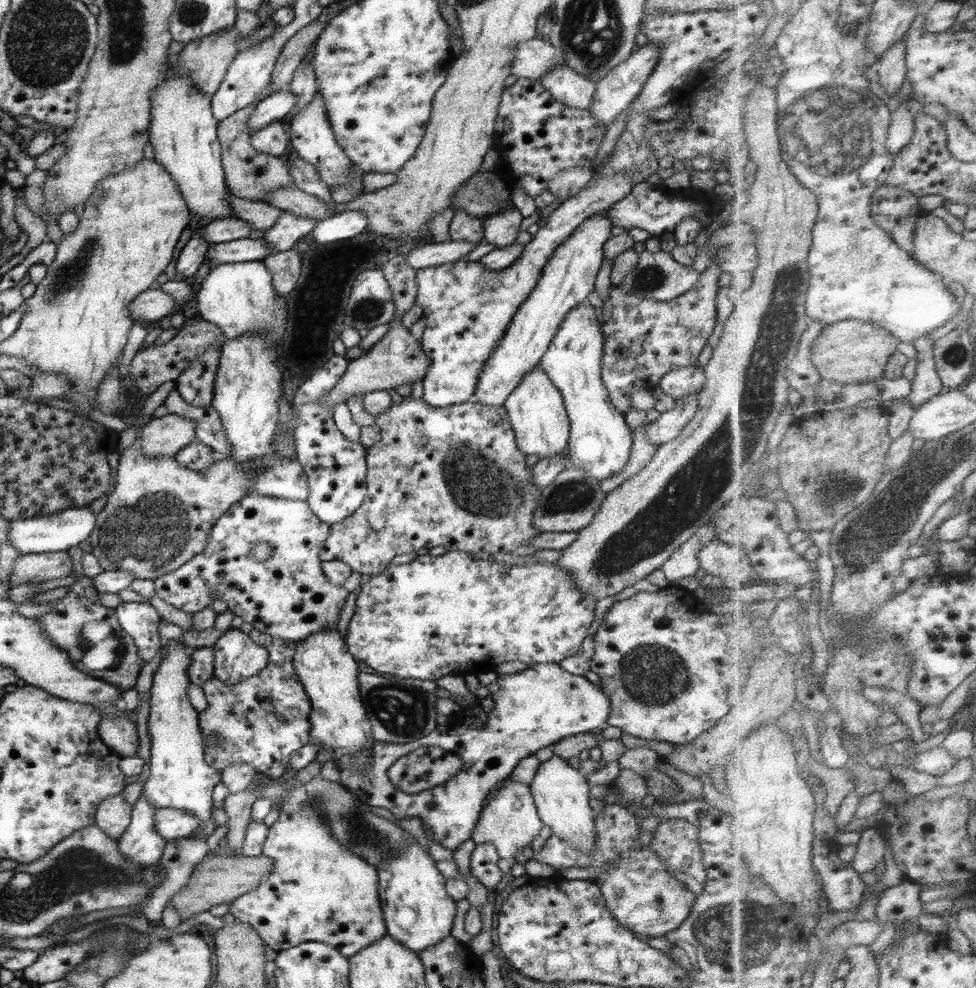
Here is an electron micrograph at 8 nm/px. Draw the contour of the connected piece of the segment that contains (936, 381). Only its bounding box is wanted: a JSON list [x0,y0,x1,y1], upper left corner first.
[895,338,948,408]

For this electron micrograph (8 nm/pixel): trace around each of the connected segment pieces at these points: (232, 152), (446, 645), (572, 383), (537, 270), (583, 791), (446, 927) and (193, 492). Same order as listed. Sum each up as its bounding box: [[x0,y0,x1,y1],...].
[[217,94,300,202],[345,550,598,681],[539,300,632,480],[415,173,634,408],[529,755,596,855],[376,840,456,954],[88,438,256,580]]

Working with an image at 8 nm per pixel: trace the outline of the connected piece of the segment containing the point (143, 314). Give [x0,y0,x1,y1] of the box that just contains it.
[130,289,178,321]

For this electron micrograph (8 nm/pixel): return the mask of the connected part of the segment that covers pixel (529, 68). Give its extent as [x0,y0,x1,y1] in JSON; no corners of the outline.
[512,36,566,81]

